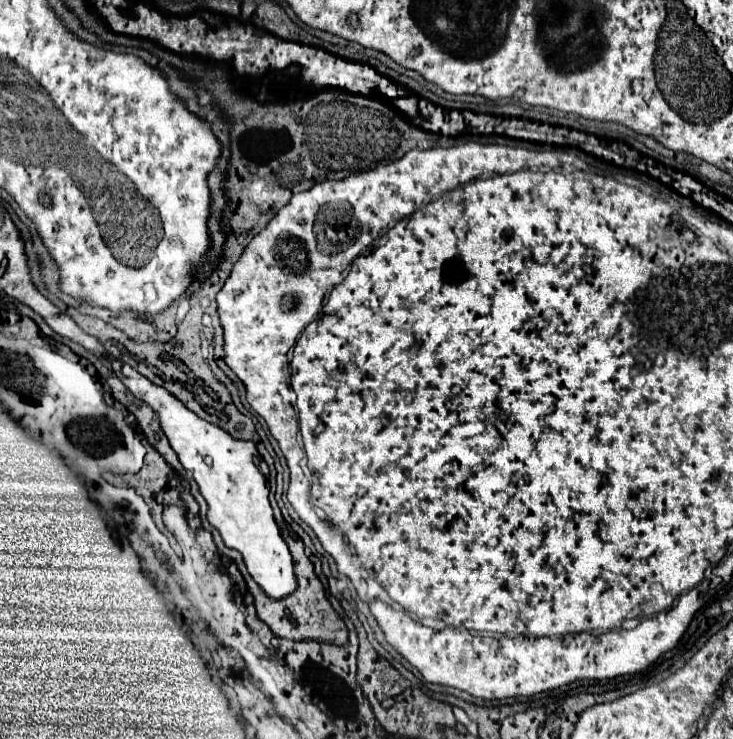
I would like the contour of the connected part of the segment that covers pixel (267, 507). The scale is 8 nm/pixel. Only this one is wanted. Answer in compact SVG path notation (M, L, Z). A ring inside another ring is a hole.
M123 366L115 374L133 396L149 404L159 414L161 428L169 438L171 448L177 452L181 464L193 474L193 480L201 488L201 496L209 504L207 520L213 528L219 530L225 546L241 552L249 574L269 598L281 600L283 596L289 596L289 592L297 588L293 560L273 518L273 510L267 498L269 468L257 452L255 444L235 440L223 428L199 418L189 408L185 408L173 394L169 394L161 386L155 386L131 366Z

